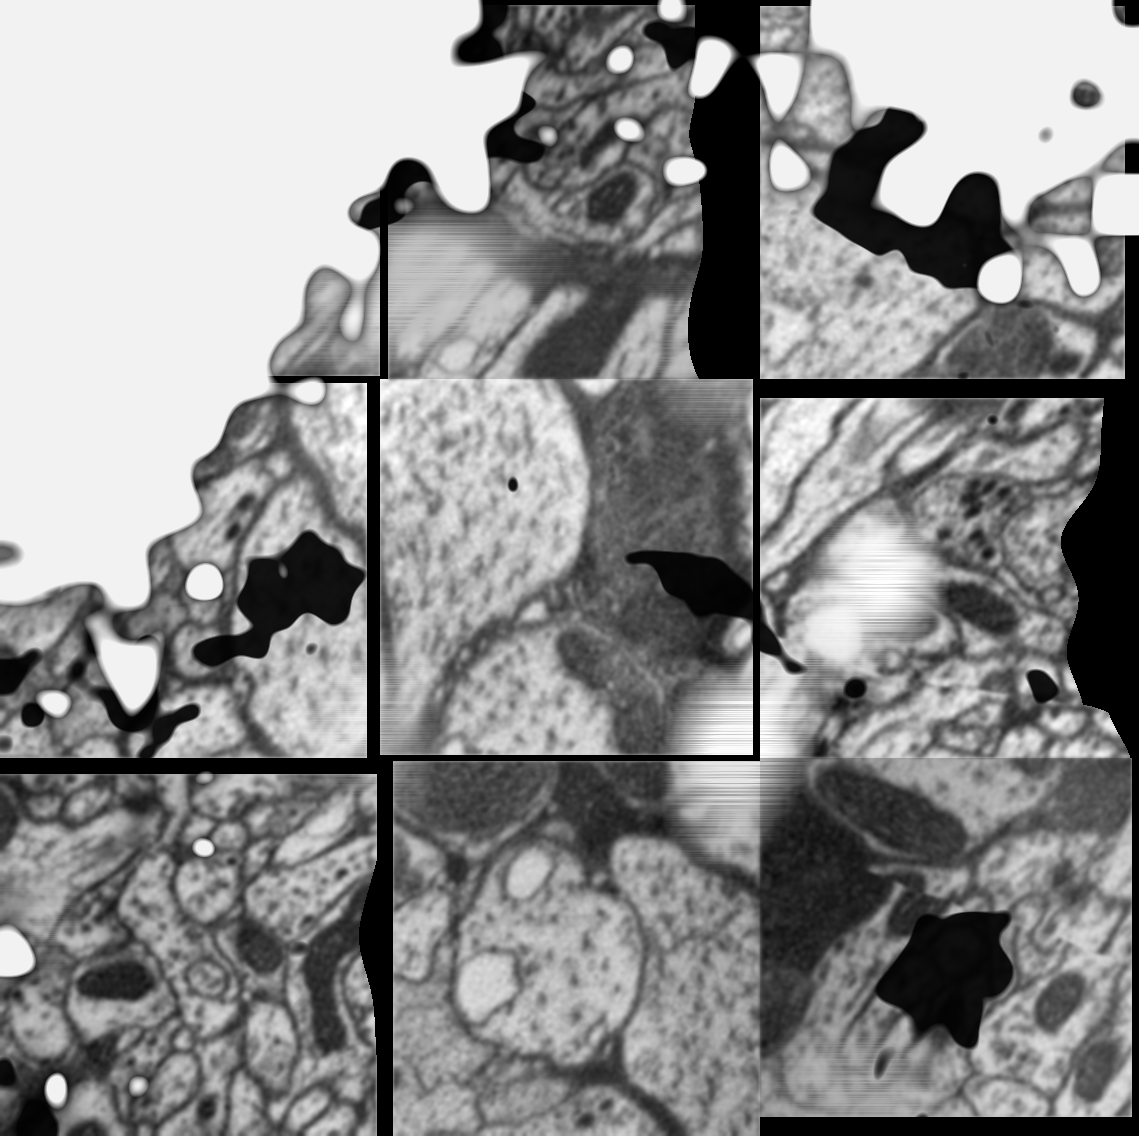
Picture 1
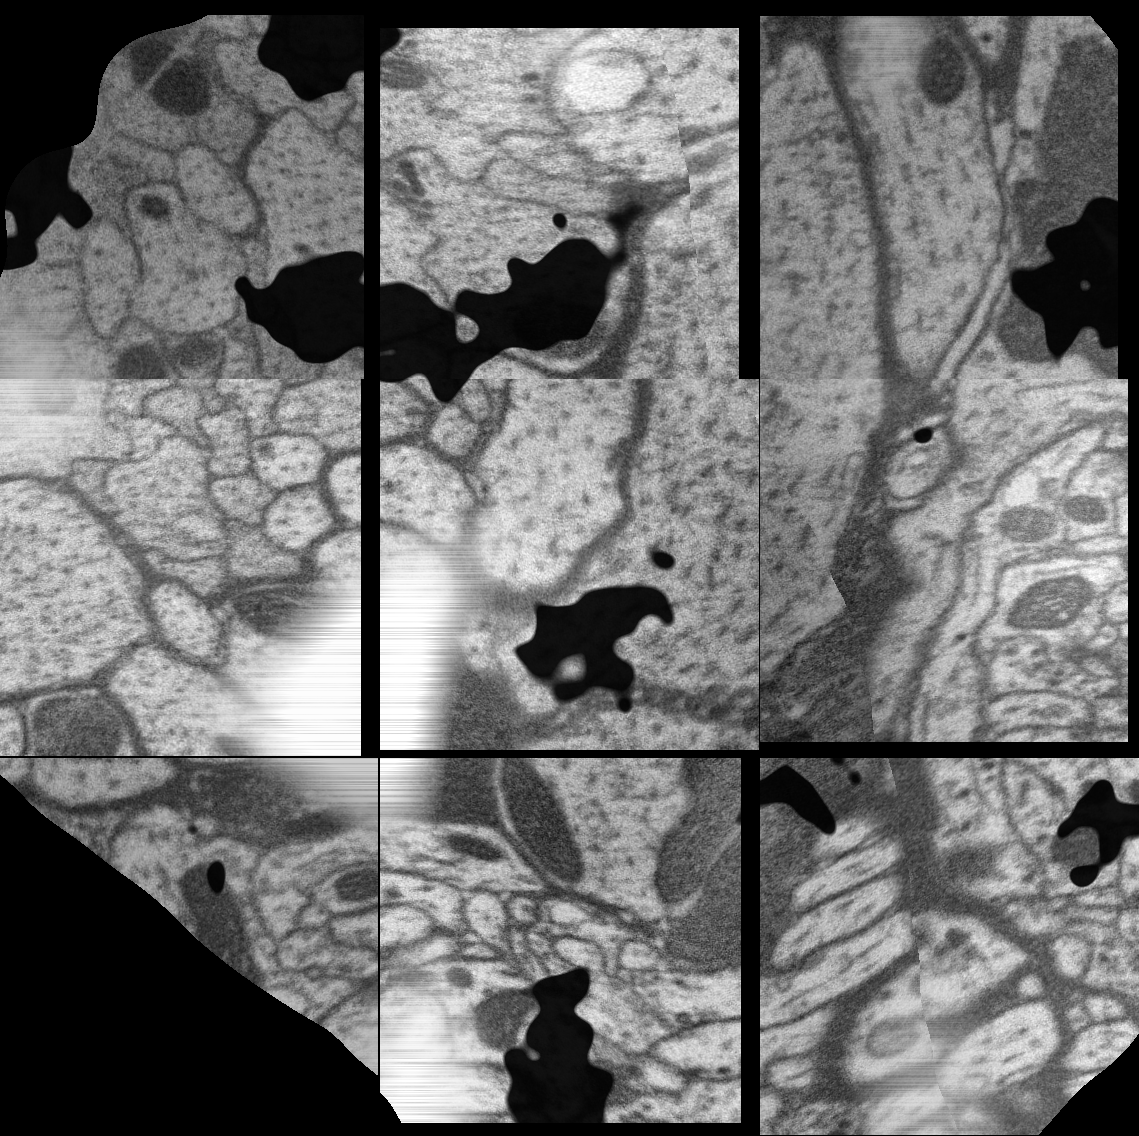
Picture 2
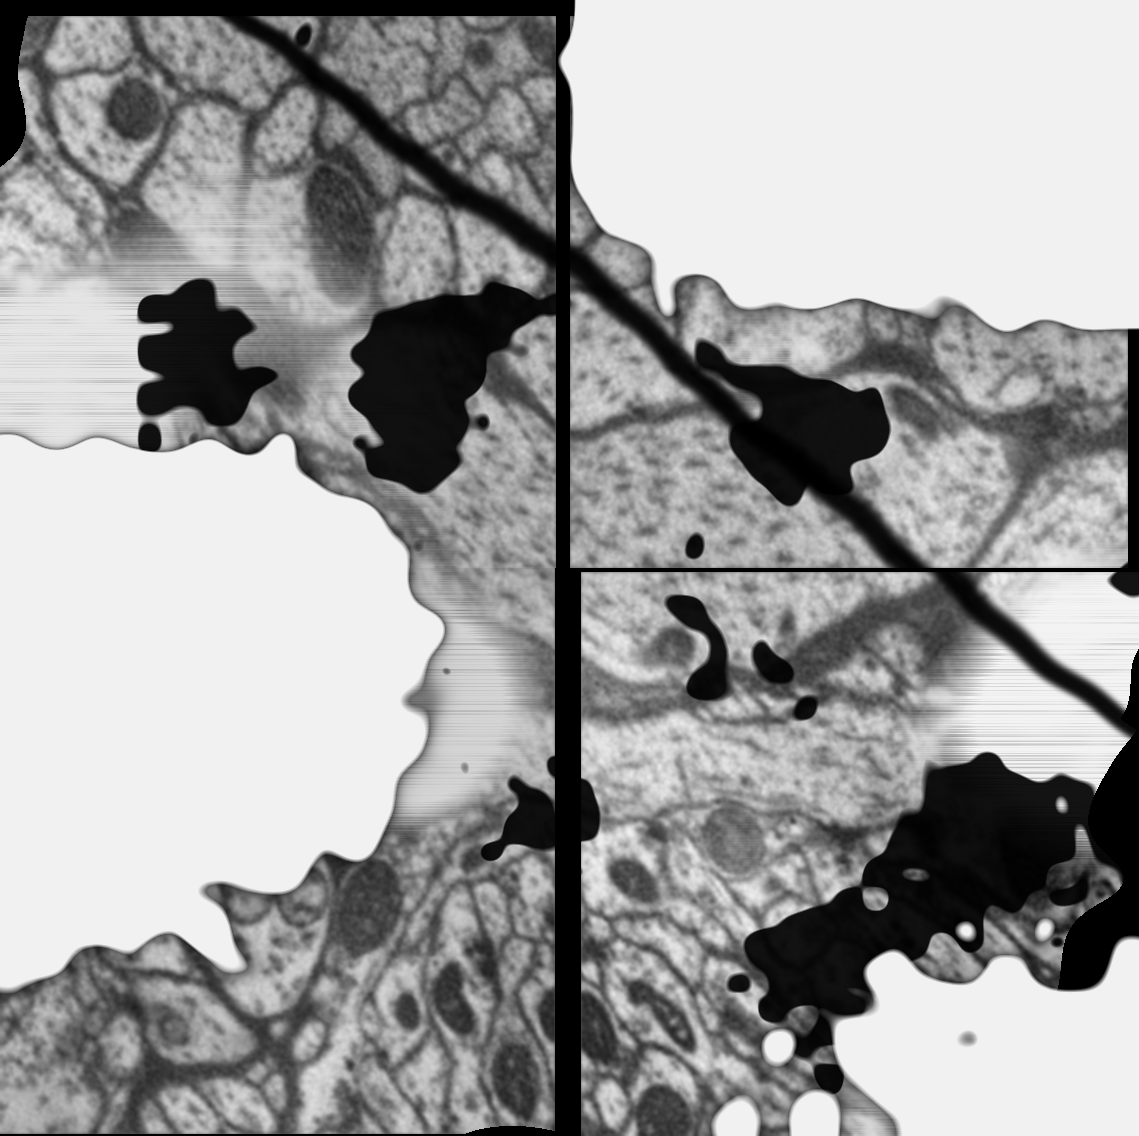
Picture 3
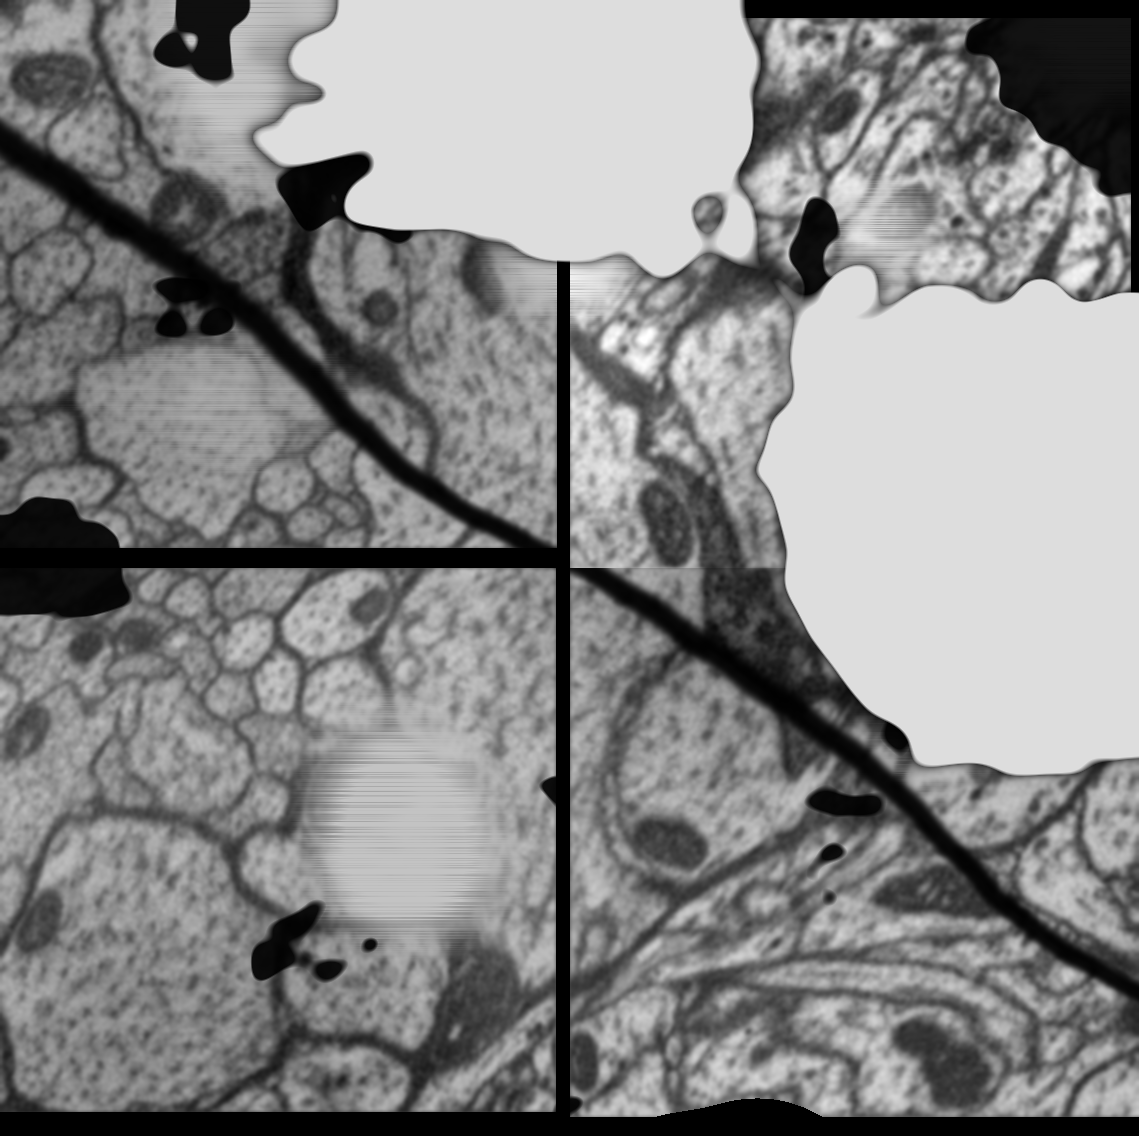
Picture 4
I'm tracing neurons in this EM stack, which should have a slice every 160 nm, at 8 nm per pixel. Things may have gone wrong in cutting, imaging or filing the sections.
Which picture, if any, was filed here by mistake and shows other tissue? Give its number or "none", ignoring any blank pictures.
none

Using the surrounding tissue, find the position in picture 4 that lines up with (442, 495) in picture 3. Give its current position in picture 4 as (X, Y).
(577, 638)

